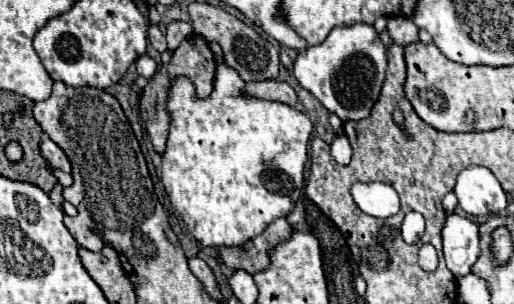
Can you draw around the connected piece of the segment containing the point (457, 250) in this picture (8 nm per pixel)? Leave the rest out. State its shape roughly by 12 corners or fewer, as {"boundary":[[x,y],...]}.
{"boundary":[[447,214],[443,254],[455,278],[479,258],[479,226]]}

